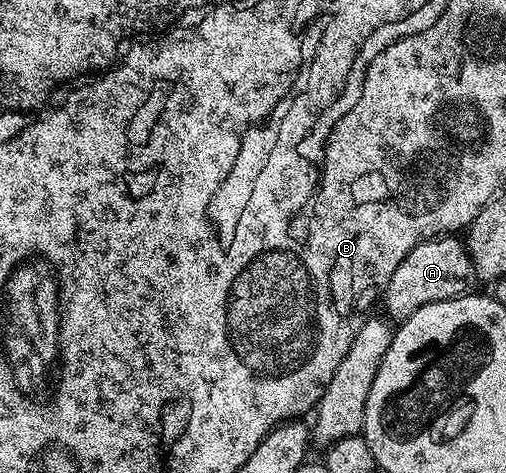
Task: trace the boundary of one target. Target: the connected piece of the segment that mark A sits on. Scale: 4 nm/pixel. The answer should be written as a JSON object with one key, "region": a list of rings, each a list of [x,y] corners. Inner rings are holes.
{"region":[[[448,234],[424,241],[416,245],[416,249],[412,249],[412,253],[408,253],[408,257],[400,261],[400,265],[396,265],[396,273],[392,273],[384,289],[387,311],[385,314],[394,321],[412,317],[412,313],[416,313],[416,309],[424,305],[454,299],[463,294],[469,288],[466,286],[469,285],[470,279],[474,278],[474,260],[461,238]]]}

